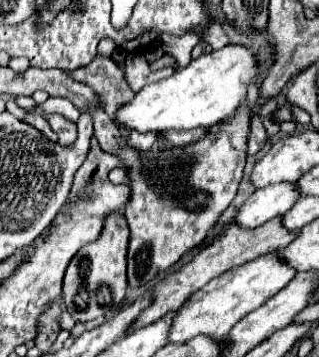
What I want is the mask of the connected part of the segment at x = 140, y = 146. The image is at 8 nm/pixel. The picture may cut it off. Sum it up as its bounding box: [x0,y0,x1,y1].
[127,130,156,153]

